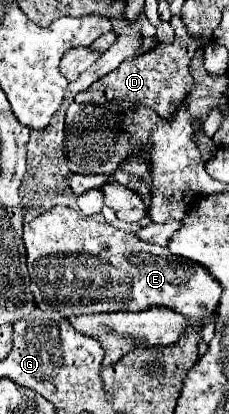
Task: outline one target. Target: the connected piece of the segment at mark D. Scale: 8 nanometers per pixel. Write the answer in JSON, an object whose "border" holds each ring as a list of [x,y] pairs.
{"border":[[[172,17],[170,25],[176,33],[172,43],[158,43],[154,49],[142,53],[140,57],[126,59],[116,71],[108,73],[104,79],[96,81],[92,87],[78,93],[74,97],[74,101],[76,103],[108,103],[108,101],[112,101],[112,103],[120,105],[122,109],[148,105],[164,119],[172,117],[172,111],[176,111],[176,107],[182,103],[182,99],[192,89],[194,79],[188,71],[188,63],[190,63],[198,43],[188,35],[186,29],[182,29],[180,17]]]}

